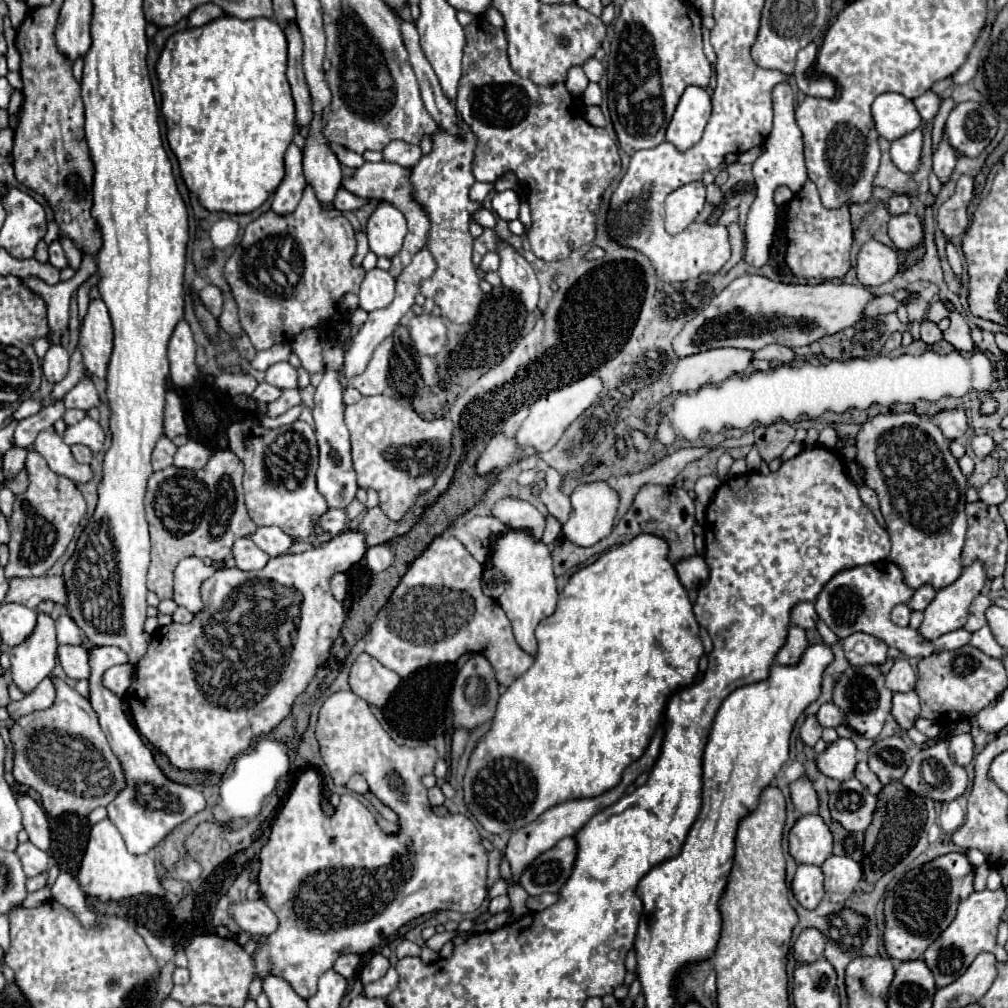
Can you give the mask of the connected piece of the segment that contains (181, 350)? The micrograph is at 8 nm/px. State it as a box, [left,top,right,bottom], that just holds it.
[169,320,199,386]

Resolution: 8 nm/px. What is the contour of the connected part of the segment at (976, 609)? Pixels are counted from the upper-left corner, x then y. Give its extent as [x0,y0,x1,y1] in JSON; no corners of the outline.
[965,594,991,632]

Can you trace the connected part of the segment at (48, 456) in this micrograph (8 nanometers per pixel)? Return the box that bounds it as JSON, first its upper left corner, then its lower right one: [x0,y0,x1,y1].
[29,428,95,484]

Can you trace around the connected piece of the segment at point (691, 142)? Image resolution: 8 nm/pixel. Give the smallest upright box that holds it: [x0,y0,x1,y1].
[667,86,711,150]

